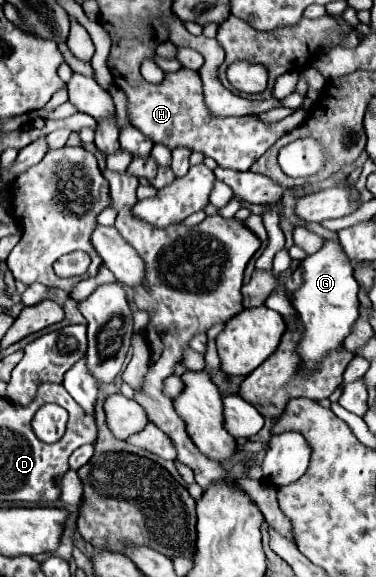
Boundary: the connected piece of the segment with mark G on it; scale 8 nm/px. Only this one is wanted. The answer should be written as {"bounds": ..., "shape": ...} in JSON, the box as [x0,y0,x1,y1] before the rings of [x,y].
{"bounds":[292,240,360,378],"shape":[[[326,240],[326,246],[322,246],[316,254],[312,254],[310,258],[306,258],[302,262],[302,268],[304,268],[304,274],[302,274],[304,282],[292,294],[292,304],[294,304],[294,308],[298,312],[298,320],[302,324],[302,336],[300,336],[298,346],[296,346],[296,354],[300,358],[300,362],[298,362],[298,376],[300,378],[308,378],[310,374],[314,374],[320,368],[322,360],[330,352],[338,350],[344,344],[344,340],[352,334],[354,322],[358,320],[358,288],[360,286],[358,286],[358,282],[354,278],[354,270],[350,266],[350,262],[348,262],[342,246],[336,244],[336,242],[330,242],[330,240]]]}

